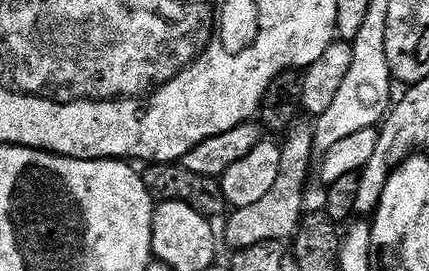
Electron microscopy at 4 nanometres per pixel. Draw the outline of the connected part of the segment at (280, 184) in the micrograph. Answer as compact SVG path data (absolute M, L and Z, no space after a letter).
M311 127L298 129L288 141L283 141L280 150L282 166L278 166L278 179L274 181L274 186L270 186L270 194L254 202L254 206L235 209L236 224L226 225L224 232L222 228L223 243L225 240L232 250L239 250L258 246L258 242L288 242L295 237L301 227L300 211L304 208L304 183L308 180L312 152L314 153L314 132Z

